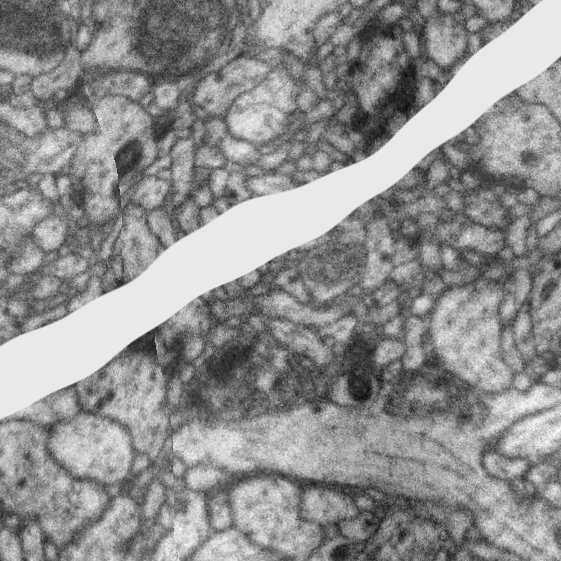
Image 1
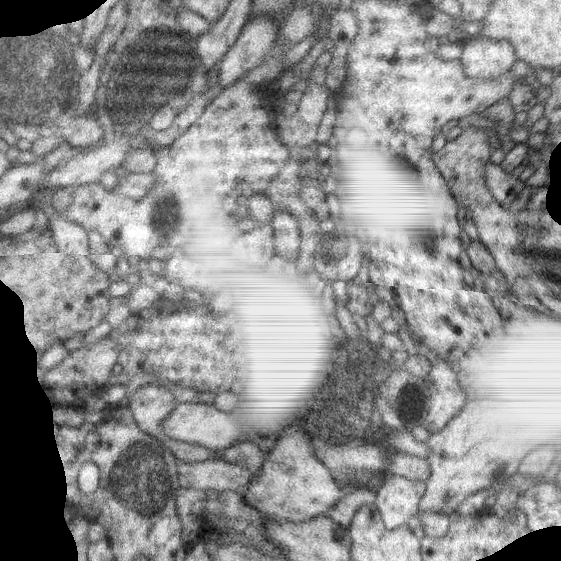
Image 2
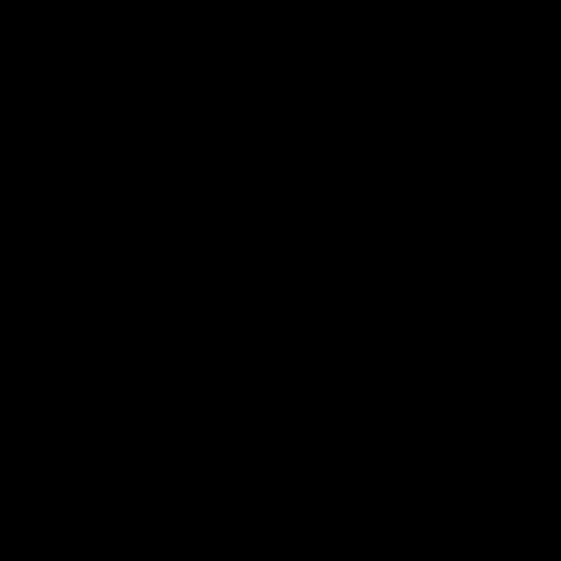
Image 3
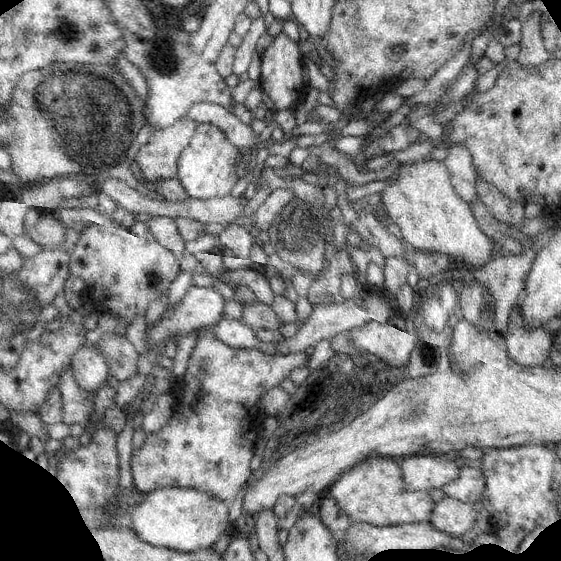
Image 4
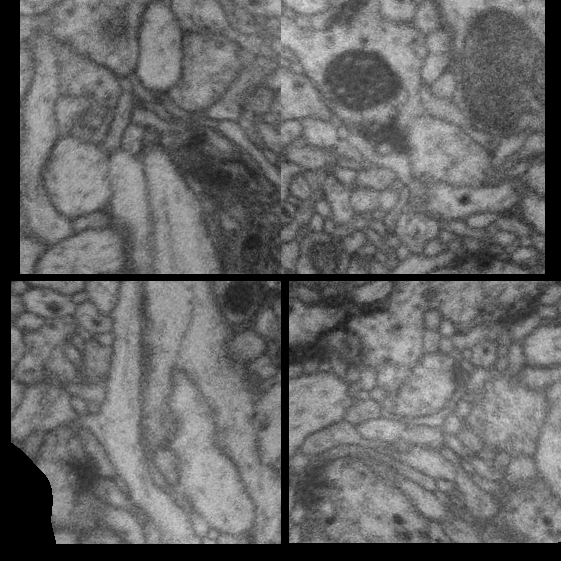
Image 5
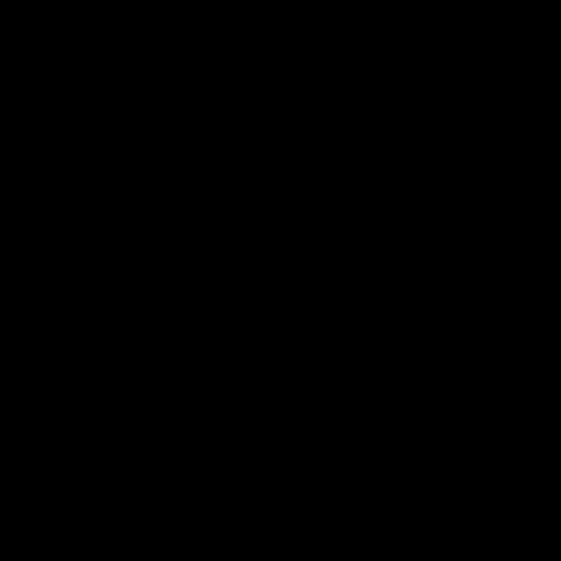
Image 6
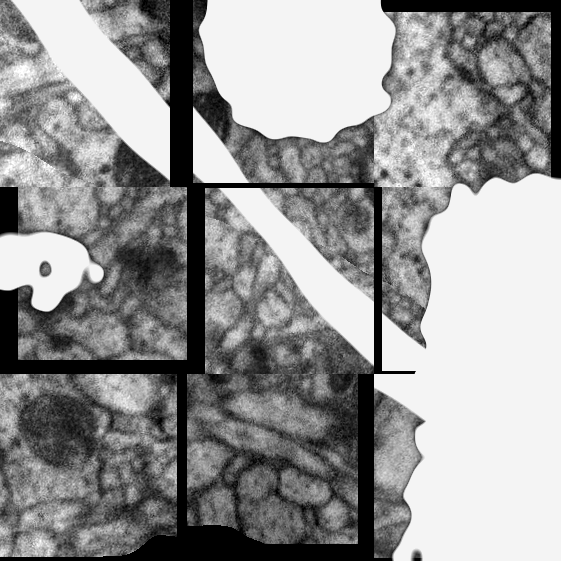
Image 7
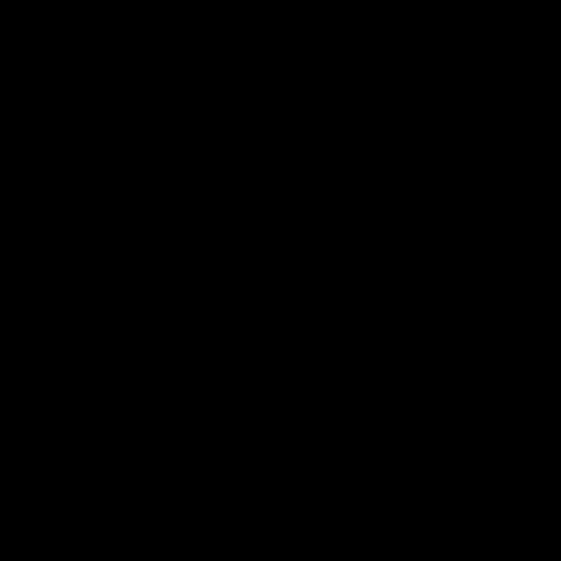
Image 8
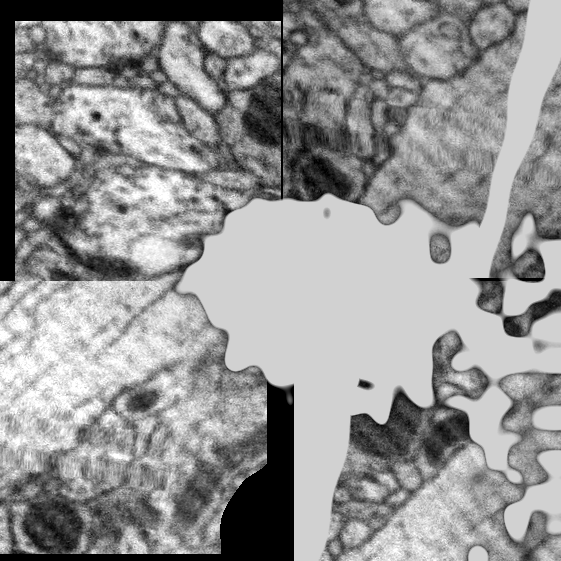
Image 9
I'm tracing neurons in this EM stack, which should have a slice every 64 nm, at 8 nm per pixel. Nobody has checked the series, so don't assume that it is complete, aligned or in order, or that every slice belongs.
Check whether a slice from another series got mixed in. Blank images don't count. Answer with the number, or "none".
9

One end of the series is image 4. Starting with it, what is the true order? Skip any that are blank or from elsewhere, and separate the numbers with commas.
4, 1, 5, 7, 2

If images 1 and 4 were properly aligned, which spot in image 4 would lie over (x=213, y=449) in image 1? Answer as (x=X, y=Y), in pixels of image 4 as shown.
(x=313, y=469)

